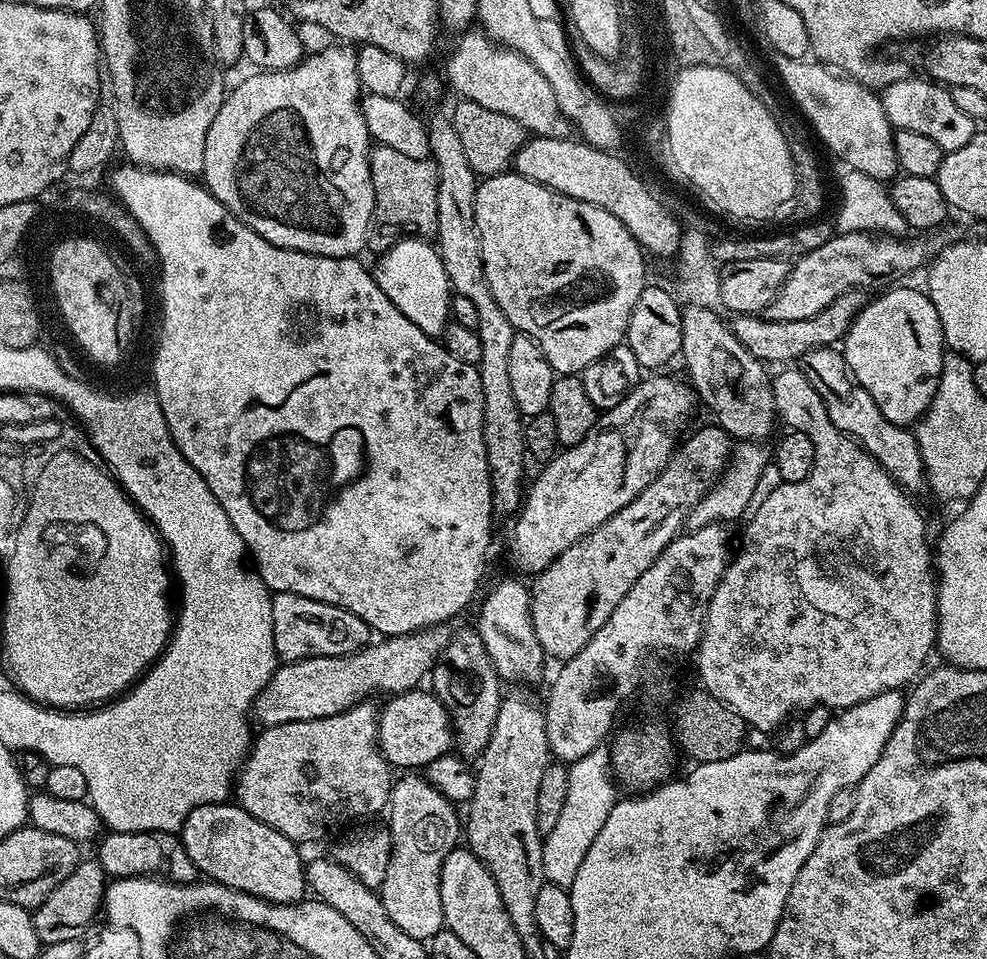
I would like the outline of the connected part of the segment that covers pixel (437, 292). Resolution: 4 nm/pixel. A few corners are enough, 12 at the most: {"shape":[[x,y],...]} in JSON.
{"shape":[[401,238],[374,275],[418,330],[439,337],[453,297],[439,251]]}

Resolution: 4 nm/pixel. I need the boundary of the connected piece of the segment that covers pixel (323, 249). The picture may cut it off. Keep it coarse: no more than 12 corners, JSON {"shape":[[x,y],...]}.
{"shape":[[356,52],[229,91],[203,183],[266,242],[356,256]]}

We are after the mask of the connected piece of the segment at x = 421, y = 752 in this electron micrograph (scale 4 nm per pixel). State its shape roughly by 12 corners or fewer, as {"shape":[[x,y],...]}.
{"shape":[[431,691],[391,697],[378,712],[380,752],[424,770],[454,744]]}

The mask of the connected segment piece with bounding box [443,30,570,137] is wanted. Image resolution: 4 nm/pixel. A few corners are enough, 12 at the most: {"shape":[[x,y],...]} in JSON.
{"shape":[[468,30],[448,56],[457,97],[567,137],[548,79]]}

